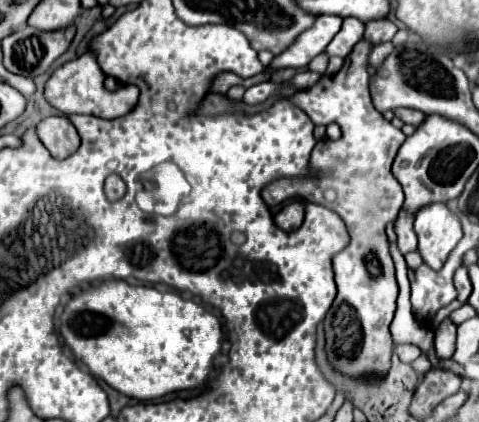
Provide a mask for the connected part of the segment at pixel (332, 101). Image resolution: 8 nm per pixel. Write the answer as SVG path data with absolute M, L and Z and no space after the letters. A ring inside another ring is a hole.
M361 39L357 47L345 57L343 69L335 77L323 75L313 87L291 95L291 103L303 109L313 123L327 125L337 123L343 131L339 141L319 141L311 153L311 167L319 169L321 175L309 177L309 179L279 179L267 185L261 191L263 201L273 207L287 199L307 199L319 205L325 205L327 209L333 209L347 225L349 231L349 245L339 251L333 257L333 273L337 283L337 297L325 317L325 335L327 335L327 355L329 361L345 375L351 377L365 377L365 375L383 375L391 365L391 353L393 353L393 341L389 335L389 325L393 321L395 313L395 299L397 299L397 281L395 281L395 267L389 253L389 241L385 227L395 221L401 205L403 205L403 189L397 183L397 179L391 175L391 163L407 139L405 133L397 127L393 127L371 103L369 95L369 53L373 45L367 39Z

